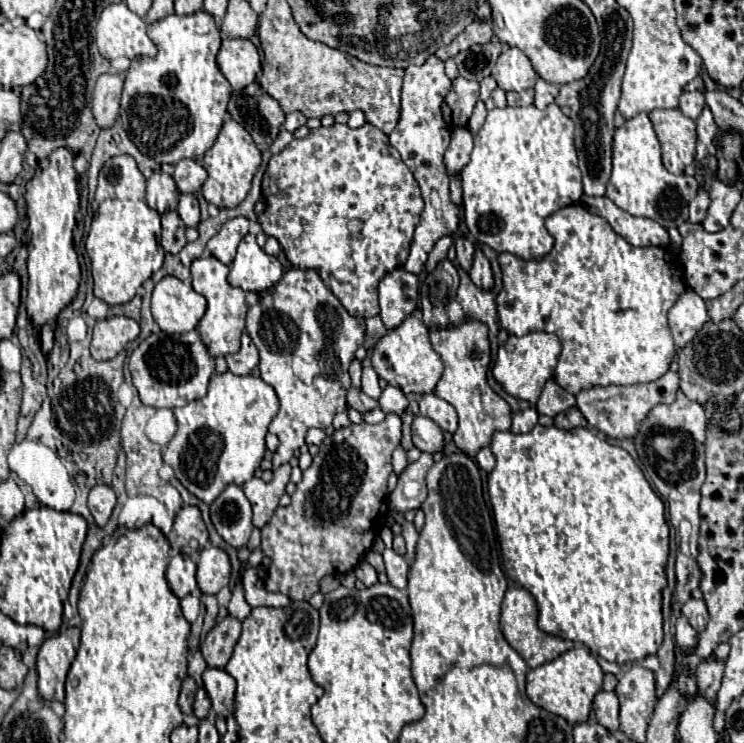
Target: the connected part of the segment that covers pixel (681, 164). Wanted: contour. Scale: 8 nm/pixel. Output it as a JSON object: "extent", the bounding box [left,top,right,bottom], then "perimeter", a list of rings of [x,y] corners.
{"extent":[650,108,696,174],"perimeter":[[[678,108],[652,110],[650,114],[656,136],[662,144],[662,162],[668,172],[682,174],[694,162],[696,122],[686,118]]]}

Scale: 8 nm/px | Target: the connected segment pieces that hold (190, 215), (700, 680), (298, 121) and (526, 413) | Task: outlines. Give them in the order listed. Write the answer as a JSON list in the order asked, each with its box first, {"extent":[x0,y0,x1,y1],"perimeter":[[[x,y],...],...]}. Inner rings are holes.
[{"extent":[176,194,200,226],"perimeter":[[[180,194],[176,210],[178,210],[180,218],[184,218],[186,226],[198,226],[198,222],[200,222],[200,208],[198,208],[198,200],[196,200],[194,194]]]},{"extent":[696,660,724,704],"perimeter":[[[708,660],[702,662],[696,670],[696,684],[698,684],[698,696],[704,696],[710,704],[716,702],[716,692],[720,688],[724,672],[724,662],[720,660]]]},{"extent":[284,112,306,132],"perimeter":[[[292,112],[292,114],[286,114],[286,122],[284,122],[284,128],[288,132],[294,132],[298,126],[304,126],[306,124],[306,116],[300,114],[300,112]]]},{"extent":[511,408,538,433],"perimeter":[[[527,408],[523,411],[514,413],[512,415],[511,431],[514,433],[526,433],[538,423],[537,410],[530,410],[534,408]]]}]

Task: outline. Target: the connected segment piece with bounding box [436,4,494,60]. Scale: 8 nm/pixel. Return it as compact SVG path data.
M484 4L484 6L478 8L478 12L476 12L476 16L474 16L474 22L472 22L470 26L466 26L466 30L464 30L460 36L456 36L456 38L452 40L452 44L442 46L442 48L436 52L436 56L438 56L440 60L448 60L448 58L456 56L458 52L468 50L468 48L474 46L474 44L486 44L486 42L490 42L492 36L494 36L494 32L492 32L490 6Z

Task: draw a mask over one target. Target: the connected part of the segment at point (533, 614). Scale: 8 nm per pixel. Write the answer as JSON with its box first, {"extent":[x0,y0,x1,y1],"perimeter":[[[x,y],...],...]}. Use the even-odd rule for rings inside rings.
{"extent":[500,586,574,668],"perimeter":[[[512,586],[506,590],[506,596],[502,600],[502,616],[500,616],[500,630],[506,638],[506,642],[524,658],[524,662],[530,666],[530,668],[536,668],[544,662],[550,662],[554,658],[558,658],[562,652],[574,648],[574,644],[570,640],[564,640],[560,636],[554,636],[554,634],[546,634],[538,628],[536,624],[538,620],[538,608],[536,608],[536,600],[534,596],[526,590],[526,588],[520,588],[520,586]]]}

